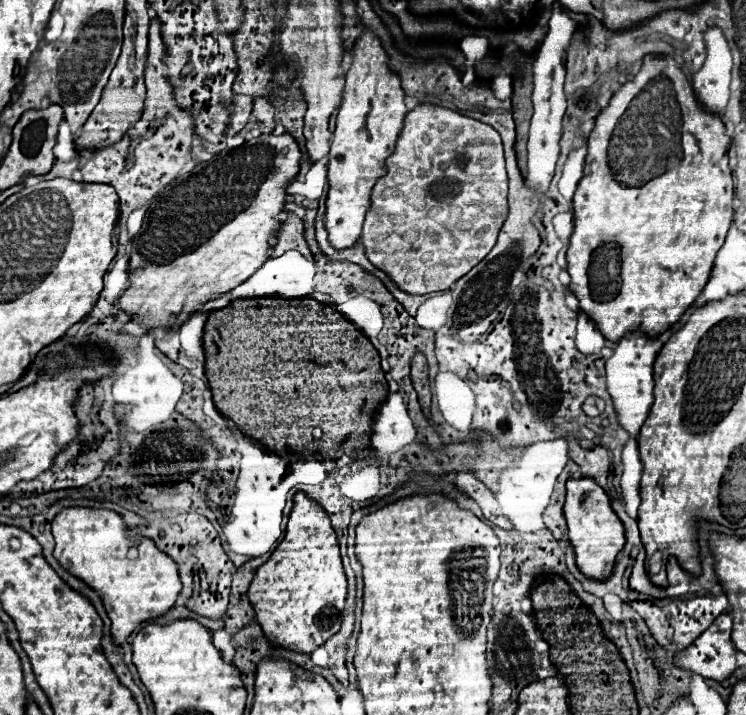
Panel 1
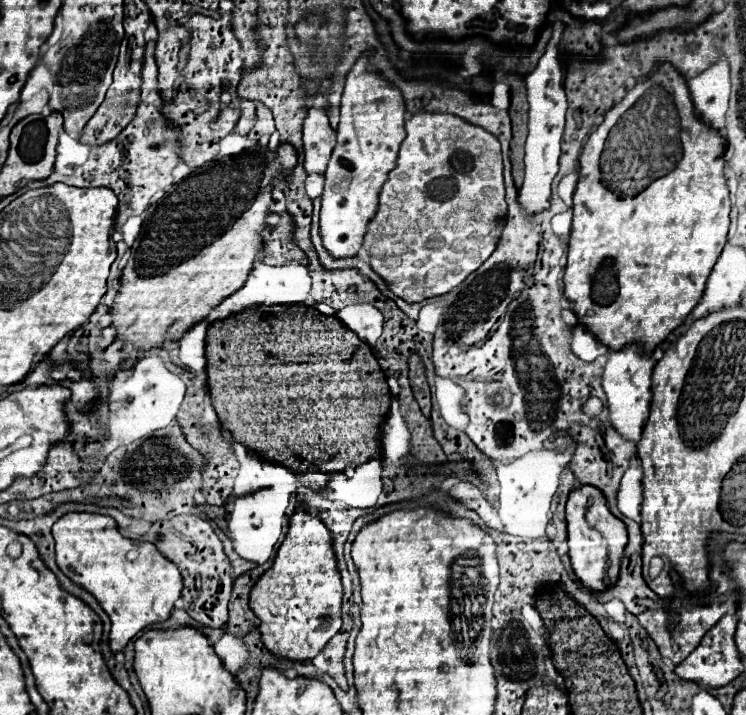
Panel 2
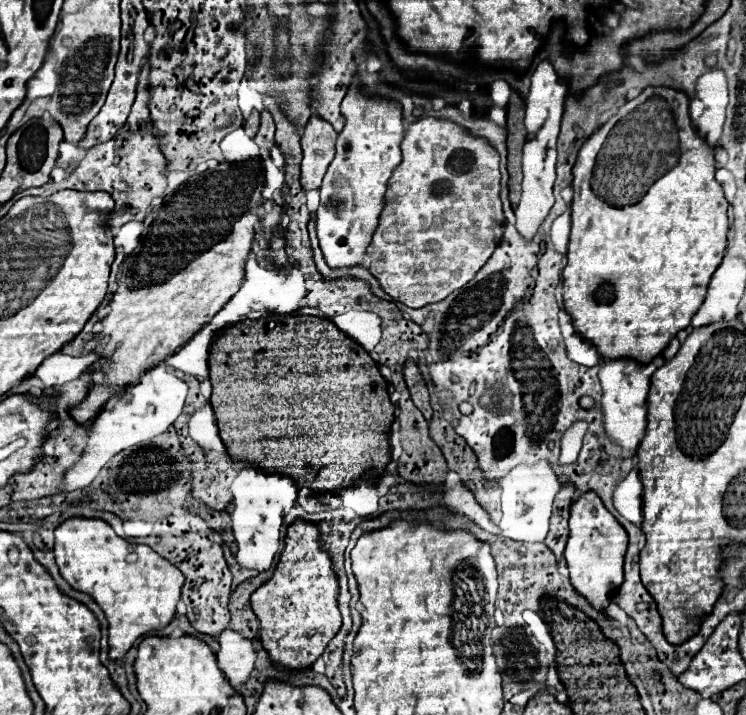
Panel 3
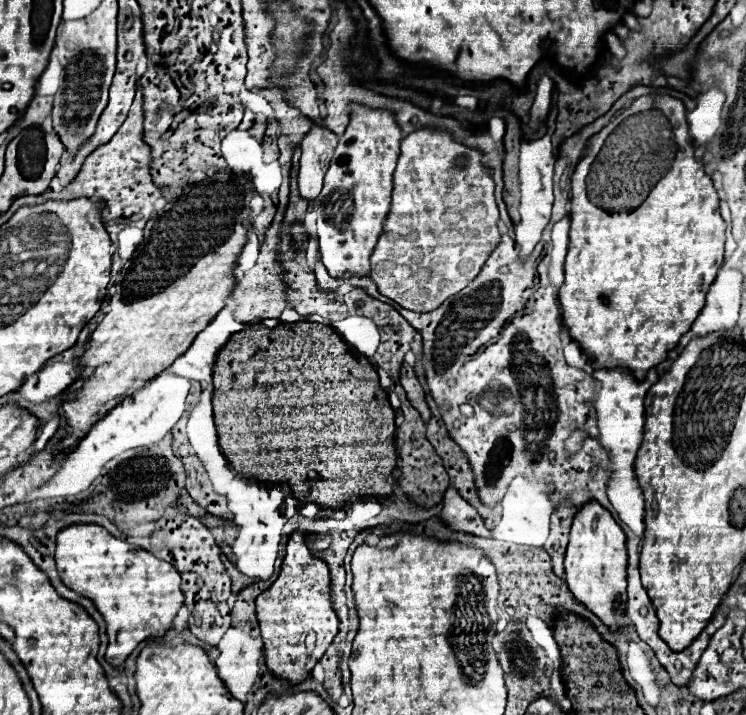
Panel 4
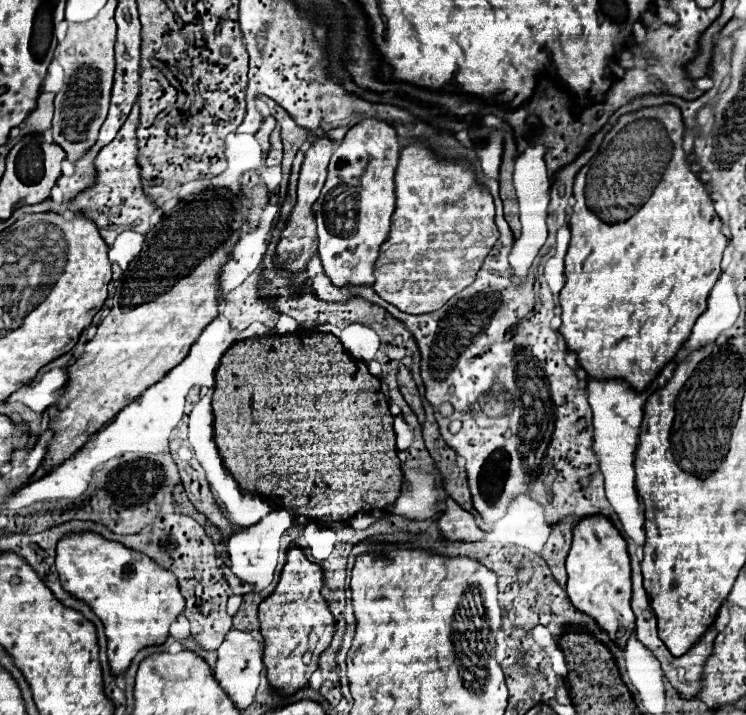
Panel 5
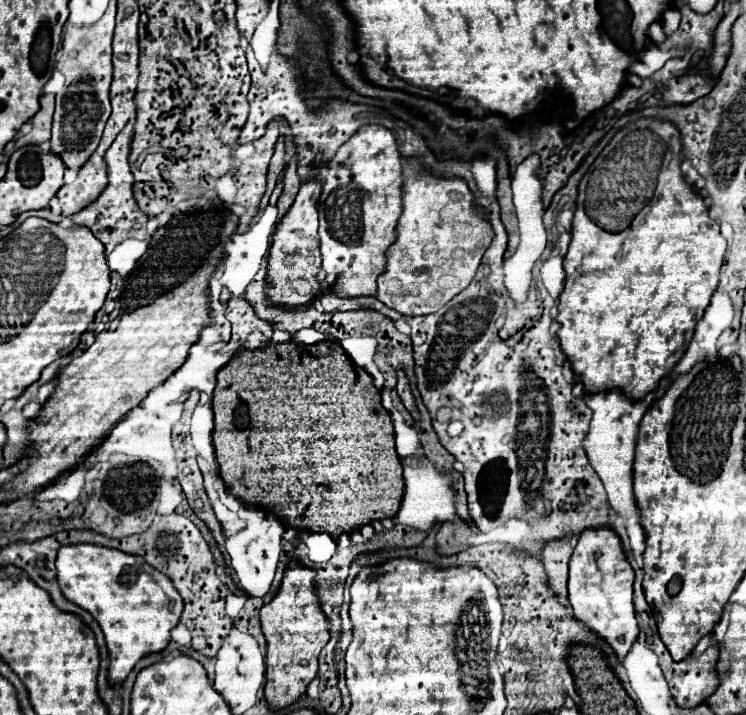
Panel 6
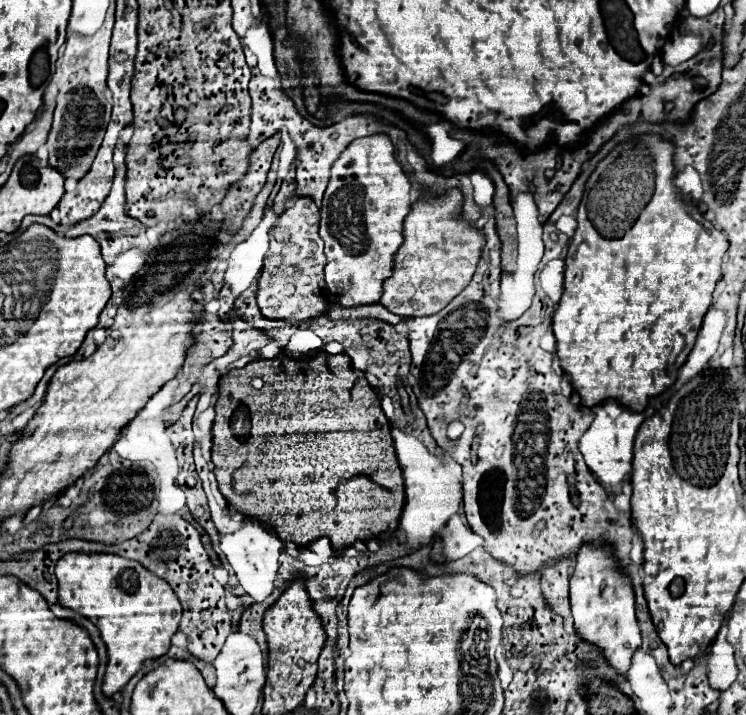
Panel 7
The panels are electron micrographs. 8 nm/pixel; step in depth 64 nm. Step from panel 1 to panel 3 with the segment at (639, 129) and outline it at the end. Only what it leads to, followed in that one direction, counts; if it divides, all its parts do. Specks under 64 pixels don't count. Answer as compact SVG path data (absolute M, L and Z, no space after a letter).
M646 88L638 98L626 102L616 116L612 116L604 126L600 126L580 148L578 160L574 164L574 202L572 202L572 232L570 232L570 244L568 244L568 264L562 270L562 298L564 298L564 310L572 318L574 332L590 342L600 358L604 360L634 360L638 364L650 364L656 356L664 352L664 348L670 344L670 340L684 328L688 328L692 316L700 308L700 304L706 298L706 288L710 284L712 274L720 266L726 250L726 232L728 232L728 202L724 198L722 186L714 178L716 166L714 166L714 148L710 148L698 132L692 128L690 116L688 116L688 98L682 92L676 92L672 88Z

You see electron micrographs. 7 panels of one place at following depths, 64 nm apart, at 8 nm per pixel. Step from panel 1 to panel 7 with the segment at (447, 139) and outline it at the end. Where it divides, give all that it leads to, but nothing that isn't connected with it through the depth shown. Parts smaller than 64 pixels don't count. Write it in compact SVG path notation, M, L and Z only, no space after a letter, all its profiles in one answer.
M452 190L442 198L422 194L422 198L412 204L412 212L408 220L404 220L404 244L396 254L396 272L384 282L380 300L392 314L404 318L432 316L472 280L480 260L480 248L484 246L484 236L480 236L480 230L460 220L460 210L460 190Z

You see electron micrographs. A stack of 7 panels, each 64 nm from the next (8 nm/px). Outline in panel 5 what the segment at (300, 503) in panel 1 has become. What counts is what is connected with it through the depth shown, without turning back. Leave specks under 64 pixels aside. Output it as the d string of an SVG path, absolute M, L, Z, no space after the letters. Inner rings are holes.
M292 548L288 550L286 566L282 570L280 582L262 604L260 604L260 626L262 626L262 636L264 636L264 666L268 672L268 682L270 688L280 694L280 696L292 696L294 692L302 690L312 672L318 668L318 658L320 654L328 648L332 634L334 634L334 620L332 614L328 612L328 604L324 604L324 598L320 594L324 576L318 564L312 564L306 556L304 550ZM310 634L318 636L316 648L310 652L308 646L308 636ZM310 652L310 658L306 660L304 656Z

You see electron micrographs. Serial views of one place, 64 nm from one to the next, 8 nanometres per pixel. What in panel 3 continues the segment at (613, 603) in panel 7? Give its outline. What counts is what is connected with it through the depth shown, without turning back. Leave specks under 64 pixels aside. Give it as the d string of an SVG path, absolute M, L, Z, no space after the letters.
M582 494L570 510L570 538L566 544L564 560L570 572L570 584L580 596L584 596L596 610L606 614L614 592L624 582L624 554L628 546L628 534L618 520L604 508L602 500L594 494Z

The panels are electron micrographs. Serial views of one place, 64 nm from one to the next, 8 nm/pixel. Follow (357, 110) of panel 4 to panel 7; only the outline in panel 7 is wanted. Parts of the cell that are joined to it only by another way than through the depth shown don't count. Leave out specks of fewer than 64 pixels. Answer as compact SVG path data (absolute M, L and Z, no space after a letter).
M386 134L354 140L332 166L332 178L322 200L320 236L326 244L326 286L342 308L380 302L382 284L394 270L394 256L404 242L402 224L410 214L410 182L394 158Z

